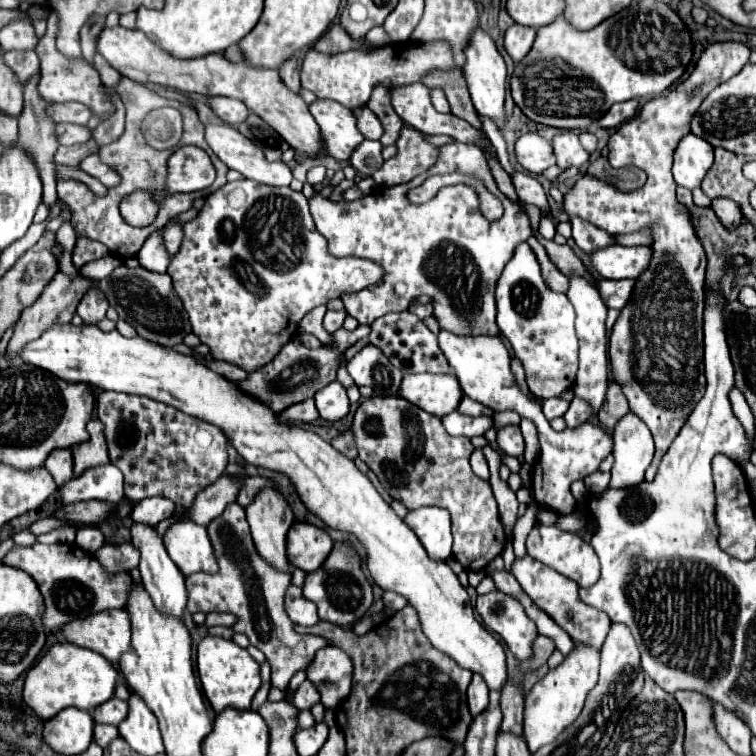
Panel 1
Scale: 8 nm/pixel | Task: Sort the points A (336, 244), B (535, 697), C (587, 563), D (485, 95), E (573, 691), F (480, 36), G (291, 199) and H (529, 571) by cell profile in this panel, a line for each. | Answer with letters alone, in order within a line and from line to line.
A
B E
C
D F
G
H

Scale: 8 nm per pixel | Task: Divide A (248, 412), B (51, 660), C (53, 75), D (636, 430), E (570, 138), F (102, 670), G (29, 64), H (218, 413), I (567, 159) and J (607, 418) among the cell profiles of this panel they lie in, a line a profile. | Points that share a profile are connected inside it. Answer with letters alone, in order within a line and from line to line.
A H
B F
C
D
E I
G
J

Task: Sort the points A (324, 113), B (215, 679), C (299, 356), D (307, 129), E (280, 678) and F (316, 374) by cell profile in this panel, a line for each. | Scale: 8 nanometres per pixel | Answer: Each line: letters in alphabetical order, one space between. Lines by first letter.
A
B
C F
D
E

